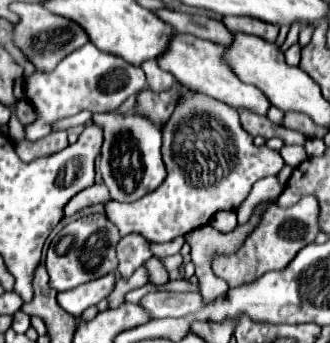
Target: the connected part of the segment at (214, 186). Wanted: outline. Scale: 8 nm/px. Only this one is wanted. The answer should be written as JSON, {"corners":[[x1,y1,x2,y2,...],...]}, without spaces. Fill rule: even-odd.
{"corners":[[191,90,179,92,175,110,163,124,161,152,167,178,157,190,131,204,115,200,105,204,105,214,119,226,121,236,135,232,149,242,171,242,205,226,219,210,237,210,257,180,277,176,285,166,277,150,253,144,253,136,241,128,235,108]]}

